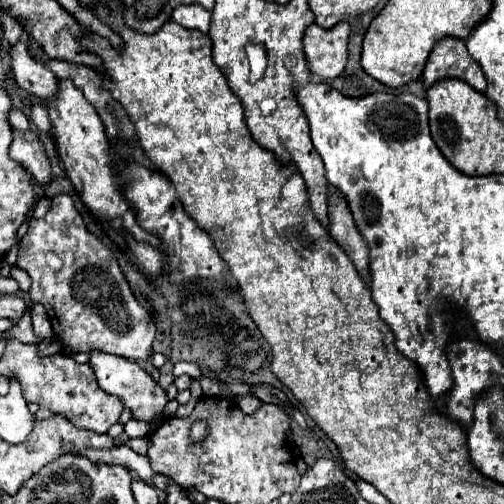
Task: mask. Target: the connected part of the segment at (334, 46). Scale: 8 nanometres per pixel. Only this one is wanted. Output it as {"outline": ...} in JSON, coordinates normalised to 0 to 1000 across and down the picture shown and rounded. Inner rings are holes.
{"outline":[[[673,44],[661,60],[637,60],[629,48],[617,48],[609,56],[601,91],[613,139],[629,155],[661,159],[685,139],[692,63],[696,56],[688,44]]]}

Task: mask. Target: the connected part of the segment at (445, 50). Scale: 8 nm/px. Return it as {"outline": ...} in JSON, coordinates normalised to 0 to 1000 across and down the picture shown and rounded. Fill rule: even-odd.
{"outline":[[[883,75],[859,95],[839,143],[843,179],[851,179],[863,163],[879,155],[919,159],[946,183],[962,183],[966,175],[966,159],[954,131],[927,107],[923,83],[907,75]]]}

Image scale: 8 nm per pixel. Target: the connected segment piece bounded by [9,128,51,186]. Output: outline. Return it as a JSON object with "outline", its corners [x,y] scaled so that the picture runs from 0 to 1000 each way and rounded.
{"outline":[[[26,254],[26,286],[22,286],[18,306],[26,317],[42,321],[62,341],[62,349],[73,357],[73,365],[89,369],[97,361],[101,333],[93,321],[93,306],[89,306],[89,294],[85,294],[77,270],[62,254],[54,254],[50,262]]]}

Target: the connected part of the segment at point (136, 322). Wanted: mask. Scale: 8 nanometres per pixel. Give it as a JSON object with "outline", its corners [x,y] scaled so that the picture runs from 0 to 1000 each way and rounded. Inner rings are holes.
{"outline":[[[117,385],[101,397],[101,413],[89,433],[58,437],[58,456],[38,480],[38,512],[34,528],[54,536],[65,563],[62,563],[62,595],[81,599],[93,611],[101,631],[105,655],[149,694],[149,698],[208,698],[208,702],[236,702],[256,714],[288,714],[300,702],[300,683],[308,671],[308,643],[296,619],[268,595],[248,548],[236,536],[232,516],[224,512],[220,496],[204,488],[173,452],[153,421],[145,393],[137,385]]]}

